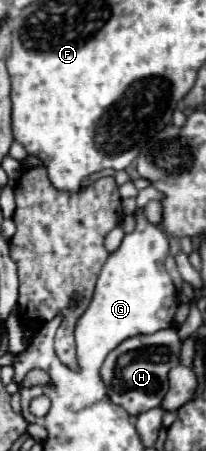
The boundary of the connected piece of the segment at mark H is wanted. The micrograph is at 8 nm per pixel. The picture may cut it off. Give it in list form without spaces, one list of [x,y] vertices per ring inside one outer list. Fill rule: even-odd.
[[[176,327],[162,329],[152,335],[136,335],[122,341],[104,361],[100,377],[108,389],[108,397],[122,405],[130,415],[158,407],[168,391],[168,371],[180,363],[180,339]]]

